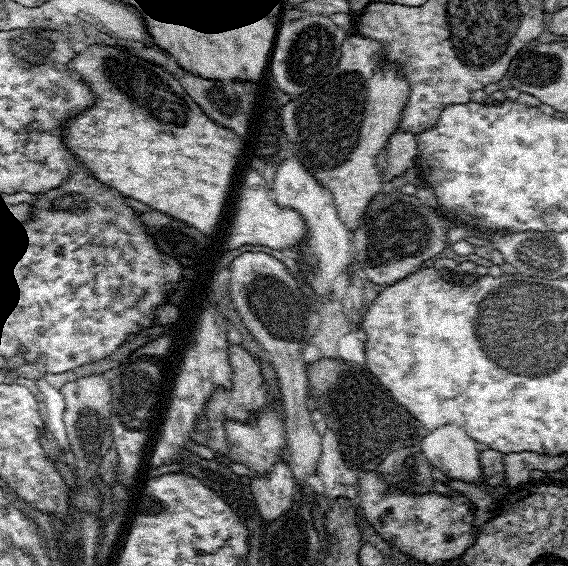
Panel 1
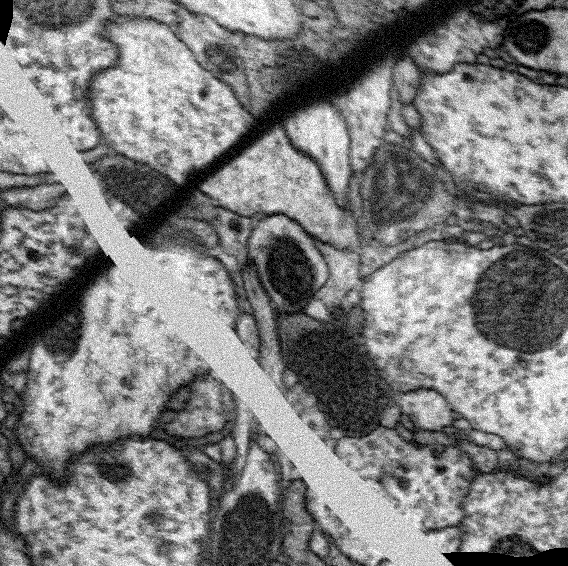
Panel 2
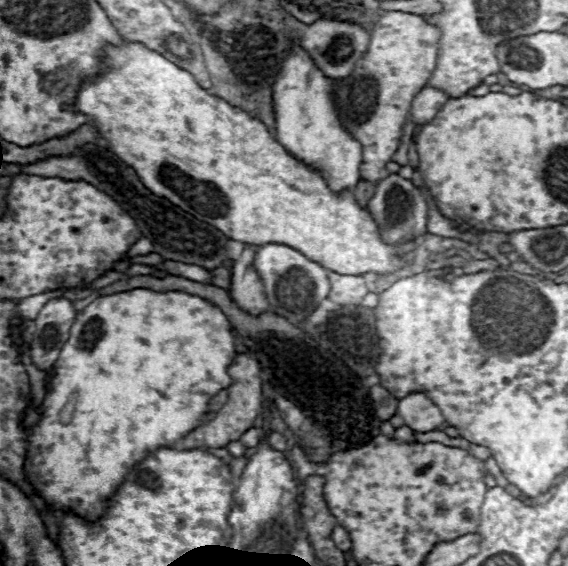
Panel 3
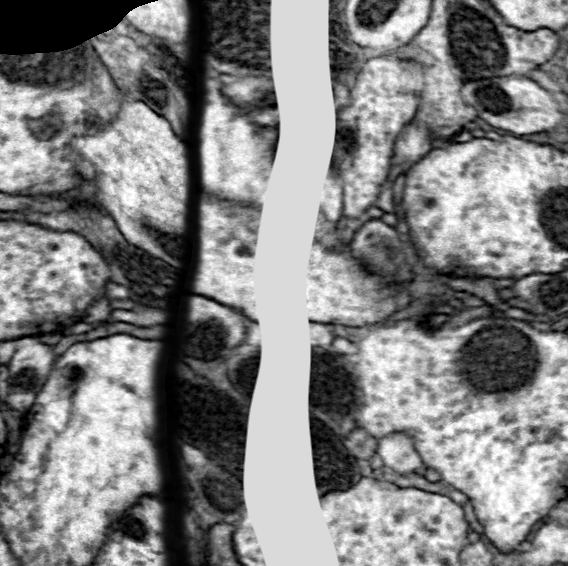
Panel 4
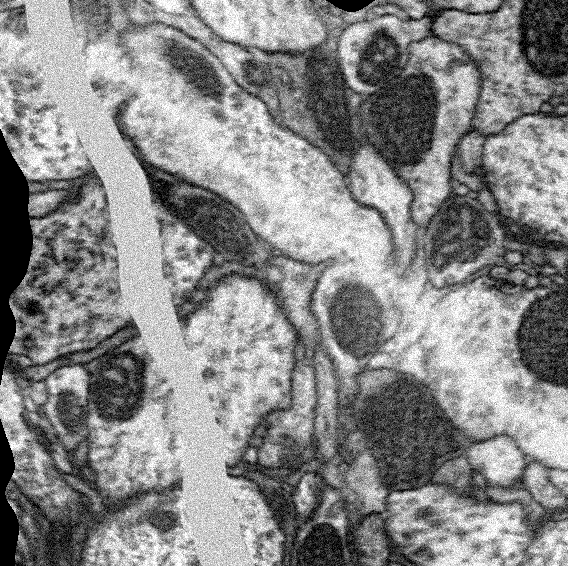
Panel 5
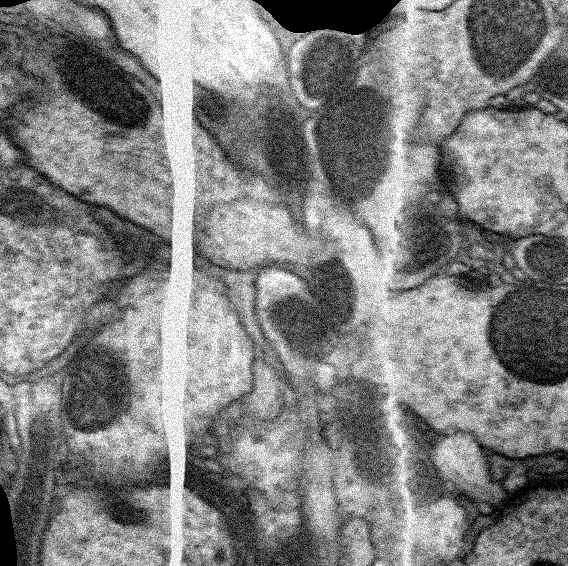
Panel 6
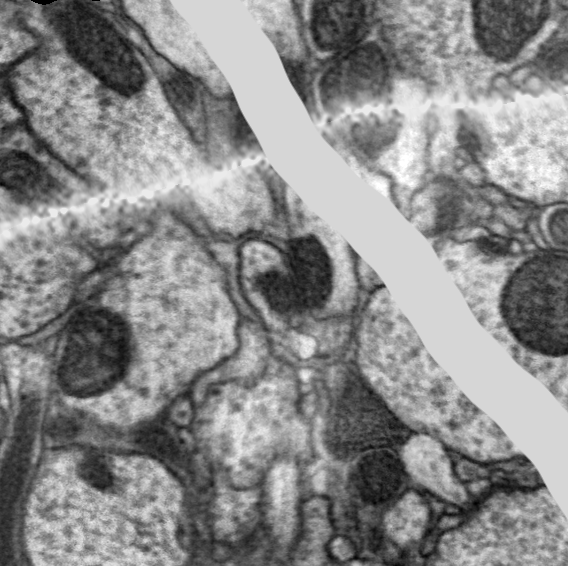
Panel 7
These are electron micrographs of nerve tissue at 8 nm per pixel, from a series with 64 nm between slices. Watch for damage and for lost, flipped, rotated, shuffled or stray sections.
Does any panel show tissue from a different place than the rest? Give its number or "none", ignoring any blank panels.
none

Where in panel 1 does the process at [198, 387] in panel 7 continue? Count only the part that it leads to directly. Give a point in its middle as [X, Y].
[250, 394]

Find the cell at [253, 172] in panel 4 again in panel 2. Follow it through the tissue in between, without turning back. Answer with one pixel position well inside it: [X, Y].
[307, 119]

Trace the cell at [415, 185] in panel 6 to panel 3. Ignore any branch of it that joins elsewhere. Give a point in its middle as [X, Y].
[426, 105]

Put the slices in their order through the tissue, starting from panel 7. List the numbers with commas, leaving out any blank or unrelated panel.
7, 6, 1, 5, 2, 3, 4

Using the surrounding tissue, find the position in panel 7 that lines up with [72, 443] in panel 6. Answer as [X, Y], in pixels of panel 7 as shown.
[62, 406]

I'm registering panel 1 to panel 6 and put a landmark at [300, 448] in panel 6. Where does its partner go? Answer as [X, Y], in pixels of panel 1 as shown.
[289, 432]

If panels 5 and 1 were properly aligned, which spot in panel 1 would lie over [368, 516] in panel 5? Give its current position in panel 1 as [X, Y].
[335, 499]

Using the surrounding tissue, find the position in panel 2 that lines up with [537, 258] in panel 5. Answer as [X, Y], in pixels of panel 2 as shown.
[494, 216]

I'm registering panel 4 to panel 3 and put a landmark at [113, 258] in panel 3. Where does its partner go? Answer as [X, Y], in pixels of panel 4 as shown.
[91, 305]

